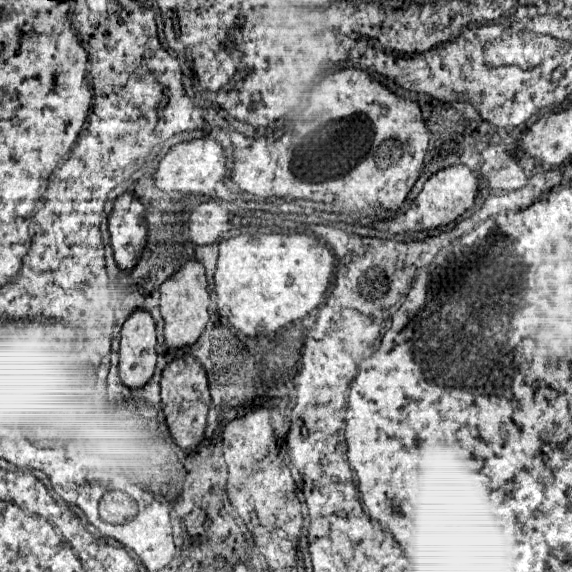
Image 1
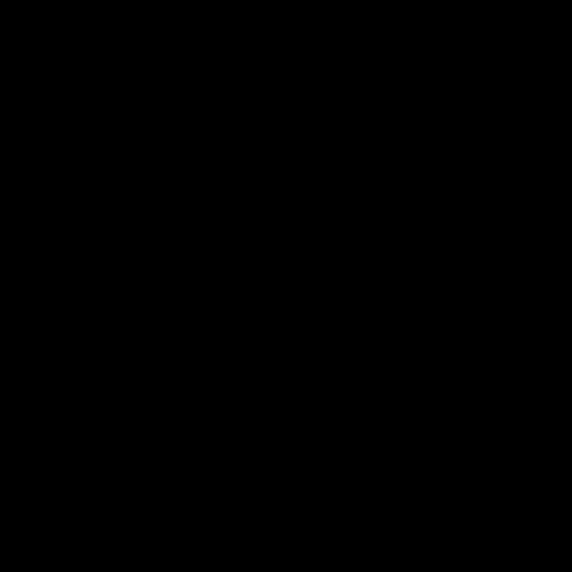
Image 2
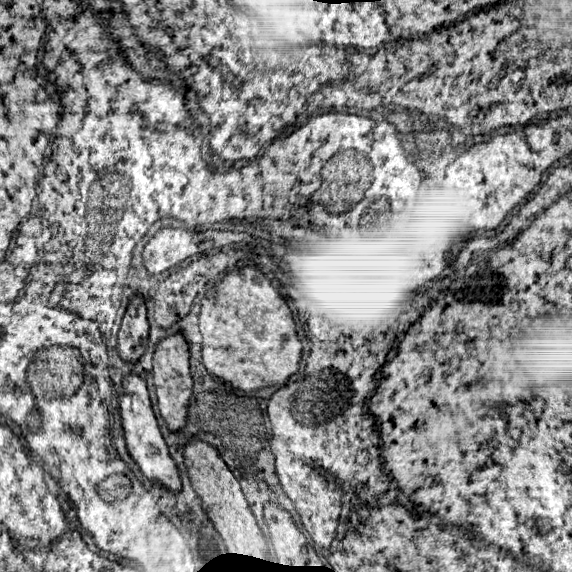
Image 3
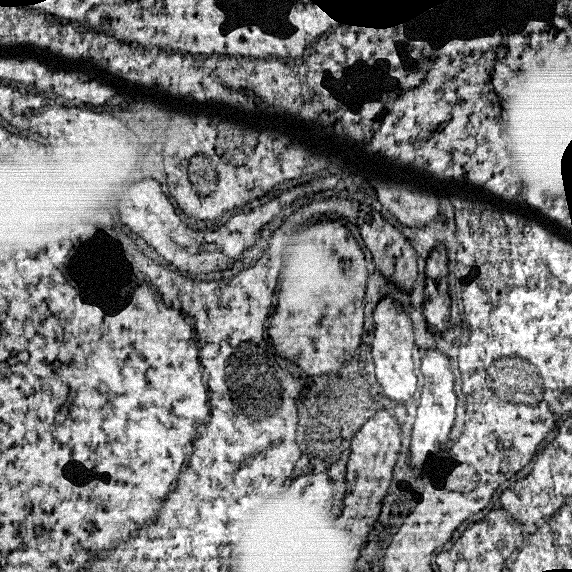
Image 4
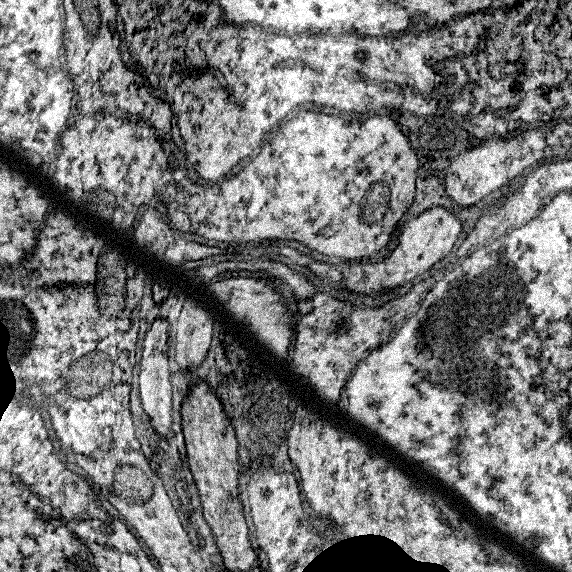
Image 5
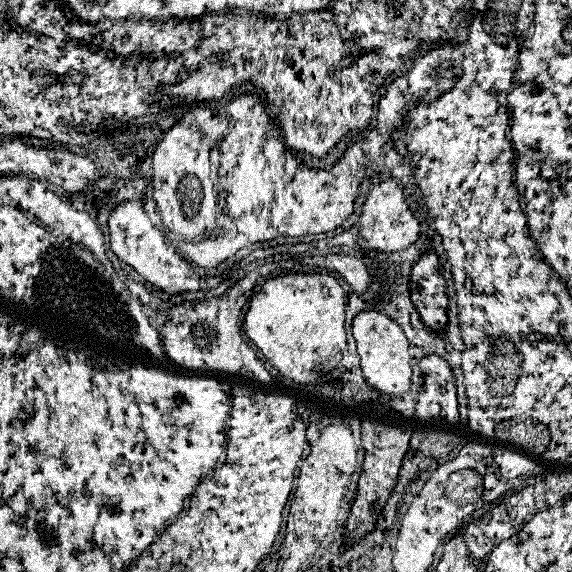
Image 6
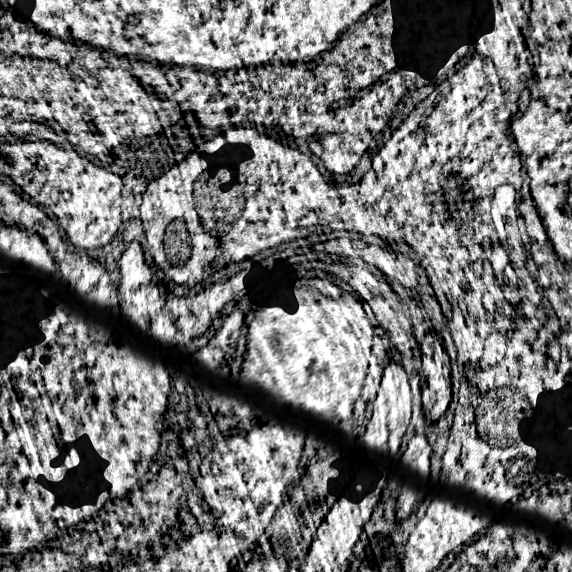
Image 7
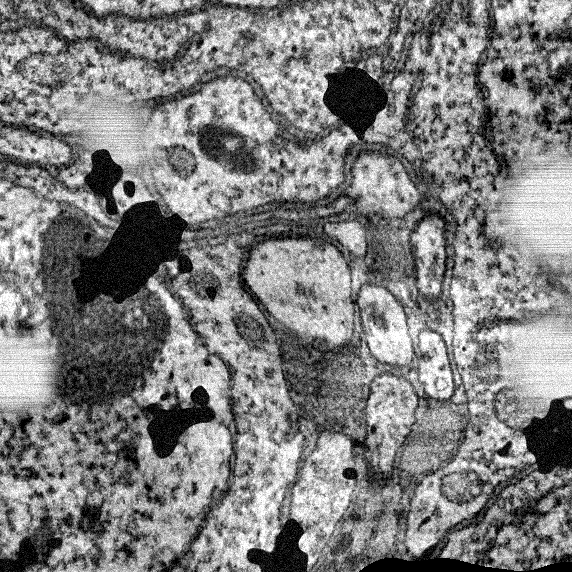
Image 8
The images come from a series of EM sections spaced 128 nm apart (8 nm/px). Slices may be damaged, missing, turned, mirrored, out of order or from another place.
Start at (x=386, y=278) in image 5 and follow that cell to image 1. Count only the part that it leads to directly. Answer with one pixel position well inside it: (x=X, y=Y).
(x=450, y=193)

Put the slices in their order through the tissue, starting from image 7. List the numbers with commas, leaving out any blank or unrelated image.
7, 3, 4, 5, 6, 8, 1

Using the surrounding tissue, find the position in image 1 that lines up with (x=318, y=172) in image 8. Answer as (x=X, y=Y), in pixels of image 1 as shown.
(x=245, y=172)

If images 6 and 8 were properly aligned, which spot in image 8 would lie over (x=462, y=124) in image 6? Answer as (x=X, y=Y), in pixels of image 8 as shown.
(x=450, y=114)

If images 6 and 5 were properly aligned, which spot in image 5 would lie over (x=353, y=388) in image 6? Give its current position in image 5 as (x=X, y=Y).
(x=218, y=343)

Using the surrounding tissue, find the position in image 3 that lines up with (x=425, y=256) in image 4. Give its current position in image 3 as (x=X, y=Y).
(x=147, y=284)

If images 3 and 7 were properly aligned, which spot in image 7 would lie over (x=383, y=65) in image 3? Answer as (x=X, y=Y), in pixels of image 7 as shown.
(x=203, y=86)

